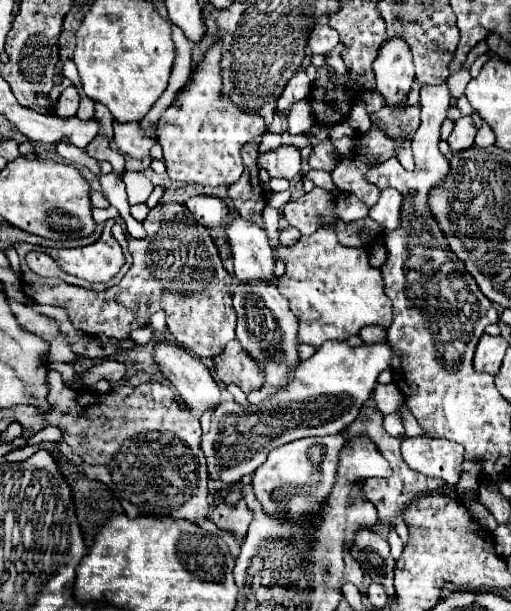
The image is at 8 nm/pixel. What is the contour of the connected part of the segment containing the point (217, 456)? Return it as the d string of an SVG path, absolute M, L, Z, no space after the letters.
M327 341L315 351L313 357L299 363L299 369L291 373L291 381L271 401L265 401L255 407L243 407L237 401L223 401L219 409L215 409L215 413L211 415L209 433L201 437L201 449L207 457L209 477L215 479L213 489L219 491L225 485L239 483L243 475L251 475L267 459L267 453L275 447L281 447L301 437L335 435L339 431L345 431L347 425L355 421L361 405L369 399L373 387L377 384L379 373L385 369L391 369L393 357L395 357L395 351L387 341L373 343L373 345L359 345L359 347L349 347L343 341Z

